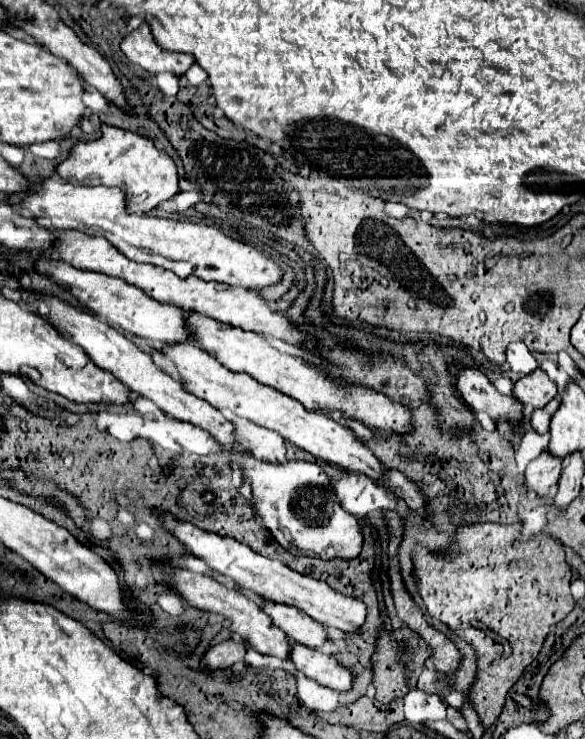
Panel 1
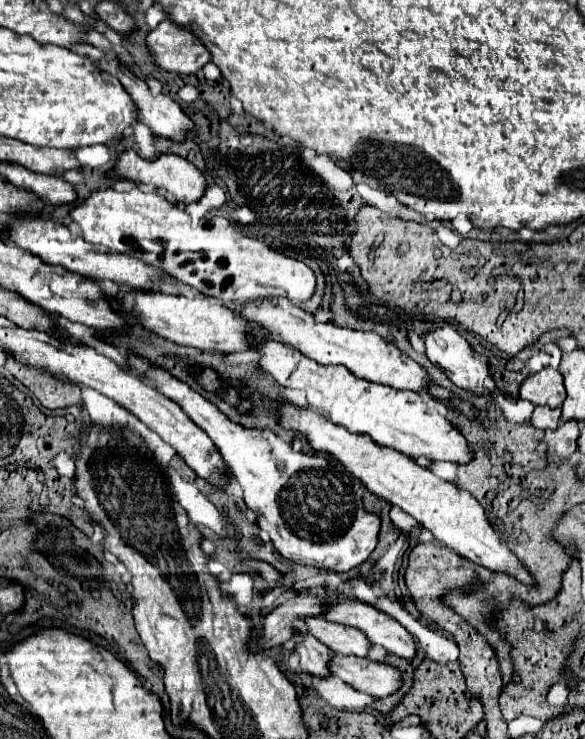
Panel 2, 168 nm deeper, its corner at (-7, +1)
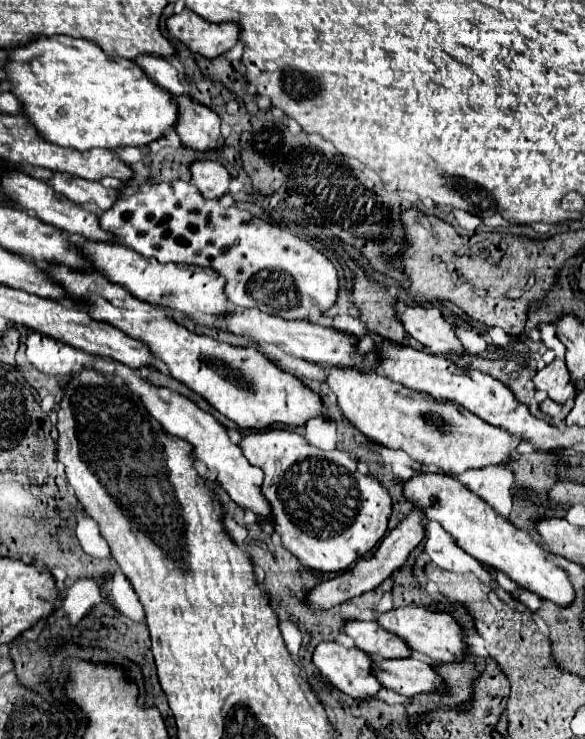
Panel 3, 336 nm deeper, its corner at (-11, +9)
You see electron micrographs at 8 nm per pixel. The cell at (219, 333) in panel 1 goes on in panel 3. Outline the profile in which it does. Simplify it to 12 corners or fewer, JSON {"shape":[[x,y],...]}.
{"shape":[[324,364],[364,436],[442,472],[502,464],[520,442],[376,370]]}

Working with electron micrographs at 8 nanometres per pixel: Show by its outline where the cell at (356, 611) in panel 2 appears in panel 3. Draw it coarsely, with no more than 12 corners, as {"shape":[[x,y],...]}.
{"shape":[[424,606],[374,610],[384,630],[434,662],[466,652],[464,630]]}

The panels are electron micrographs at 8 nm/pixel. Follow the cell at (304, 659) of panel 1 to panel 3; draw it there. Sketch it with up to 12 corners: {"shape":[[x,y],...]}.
{"shape":[[378,658],[374,676],[404,696],[434,692],[444,680],[414,658]]}

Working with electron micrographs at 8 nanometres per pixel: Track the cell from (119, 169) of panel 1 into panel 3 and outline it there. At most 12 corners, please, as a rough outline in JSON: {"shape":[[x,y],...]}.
{"shape":[[192,162],[190,182],[204,198],[220,198],[230,174],[220,162]]}

